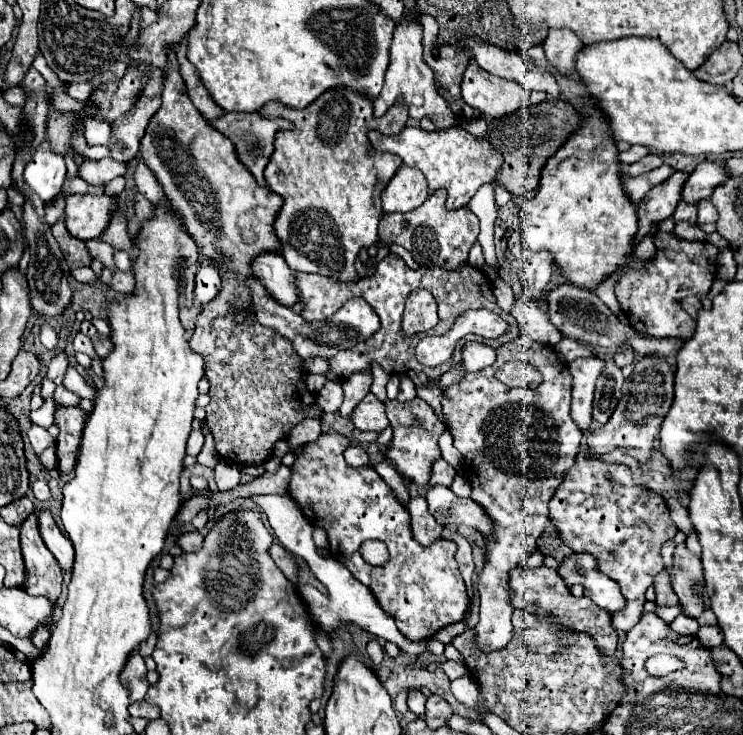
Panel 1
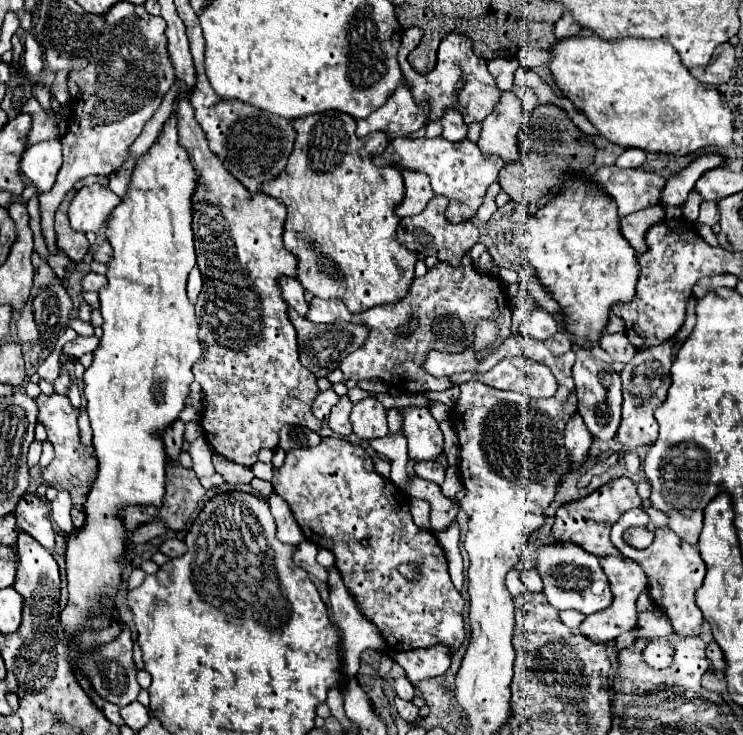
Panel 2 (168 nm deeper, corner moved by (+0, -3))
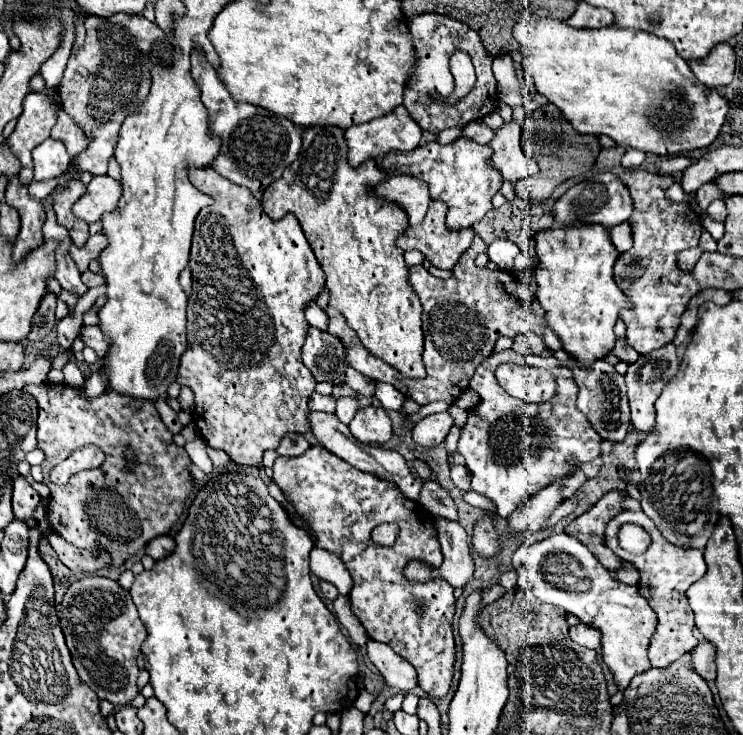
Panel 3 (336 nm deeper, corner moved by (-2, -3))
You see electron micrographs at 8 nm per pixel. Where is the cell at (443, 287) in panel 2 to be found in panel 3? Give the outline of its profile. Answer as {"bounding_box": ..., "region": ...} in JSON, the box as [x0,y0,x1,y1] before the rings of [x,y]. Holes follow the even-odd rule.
{"bounding_box":[326,236,544,404],"region":[[[476,236],[470,248],[456,262],[454,274],[450,280],[434,278],[424,266],[412,266],[408,282],[418,294],[424,308],[424,364],[428,376],[424,380],[410,380],[400,376],[396,368],[390,368],[386,362],[372,356],[366,348],[362,348],[356,332],[348,328],[344,316],[328,308],[326,314],[330,318],[328,332],[344,340],[346,344],[346,362],[356,368],[360,374],[368,376],[374,382],[388,382],[406,398],[418,404],[430,404],[434,400],[446,400],[452,404],[470,384],[474,370],[480,366],[484,358],[492,354],[492,348],[500,336],[518,336],[518,334],[540,334],[544,336],[544,324],[538,322],[532,314],[532,288],[534,276],[508,272],[508,270],[488,270],[478,268],[474,264],[476,254],[486,252],[484,240]]]}

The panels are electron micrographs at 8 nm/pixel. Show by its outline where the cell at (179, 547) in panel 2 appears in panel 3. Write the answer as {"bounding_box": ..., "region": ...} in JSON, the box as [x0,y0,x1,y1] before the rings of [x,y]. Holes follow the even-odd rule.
{"bounding_box":[146,536,174,560],"region":[[[160,536],[156,540],[152,540],[148,546],[146,546],[146,554],[154,560],[162,560],[166,558],[170,552],[174,550],[174,540],[170,536]]]}

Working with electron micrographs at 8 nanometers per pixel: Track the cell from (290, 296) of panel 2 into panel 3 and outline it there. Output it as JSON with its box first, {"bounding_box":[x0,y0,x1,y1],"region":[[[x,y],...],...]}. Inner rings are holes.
{"bounding_box":[306,302,328,330],"region":[[[314,302],[306,308],[306,320],[310,322],[310,326],[314,326],[314,328],[318,328],[318,330],[328,330],[328,316],[326,316],[326,312],[324,310],[320,310]]]}

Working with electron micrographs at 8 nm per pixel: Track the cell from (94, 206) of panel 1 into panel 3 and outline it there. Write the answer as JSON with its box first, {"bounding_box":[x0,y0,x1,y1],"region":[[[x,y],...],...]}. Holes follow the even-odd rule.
{"bounding_box":[74,176,122,222],"region":[[[94,176],[92,182],[86,186],[86,194],[74,204],[74,214],[84,222],[98,222],[104,212],[112,212],[122,196],[120,182],[104,176]]]}

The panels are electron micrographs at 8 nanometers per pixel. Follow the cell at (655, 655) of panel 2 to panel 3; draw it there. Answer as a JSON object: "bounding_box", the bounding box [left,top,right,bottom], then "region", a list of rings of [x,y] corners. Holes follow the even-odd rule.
{"bounding_box":[606,510,706,668],"region":[[[622,510],[620,514],[616,514],[608,526],[606,526],[606,546],[622,560],[632,562],[638,570],[640,570],[640,594],[648,600],[648,604],[654,608],[656,616],[658,616],[658,624],[648,648],[648,656],[654,668],[664,668],[668,664],[672,664],[674,660],[678,660],[682,654],[692,652],[692,648],[698,644],[698,640],[694,638],[694,612],[688,604],[686,598],[686,590],[704,576],[706,572],[706,564],[704,564],[704,556],[702,550],[684,550],[678,548],[674,544],[668,544],[664,540],[664,536],[660,536],[658,528],[654,526],[654,522],[644,514],[644,512],[630,512],[630,510]],[[624,524],[636,524],[642,526],[648,534],[652,544],[648,546],[646,552],[642,554],[630,554],[626,550],[620,548],[618,544],[618,530]]]}

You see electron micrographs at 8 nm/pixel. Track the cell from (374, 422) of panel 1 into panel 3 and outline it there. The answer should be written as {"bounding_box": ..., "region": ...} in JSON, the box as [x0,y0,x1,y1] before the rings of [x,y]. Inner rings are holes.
{"bounding_box":[348,406,392,444],"region":[[[366,406],[348,424],[352,436],[366,444],[384,444],[392,436],[392,424],[382,406]]]}

